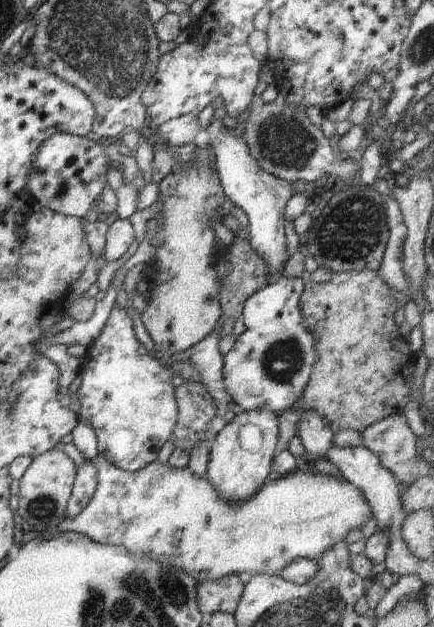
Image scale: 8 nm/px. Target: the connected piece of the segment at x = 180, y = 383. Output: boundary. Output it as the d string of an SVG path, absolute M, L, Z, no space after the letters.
M177 374L172 380L174 391L176 394L176 403L178 406L178 419L169 441L174 442L175 448L182 448L183 451L191 452L195 443L207 441L210 448L216 432L212 429L211 421L215 417L216 406L213 397L209 391L201 384L183 378L181 374Z

